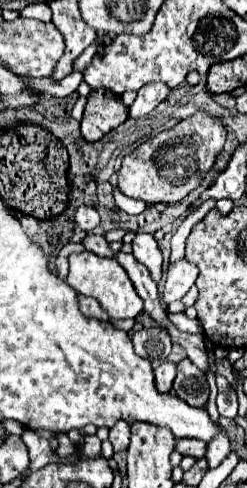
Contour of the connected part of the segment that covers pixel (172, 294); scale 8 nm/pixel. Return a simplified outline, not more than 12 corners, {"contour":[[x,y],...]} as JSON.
{"contour":[[180,260],[168,268],[162,300],[182,300],[198,278],[192,262]]}

